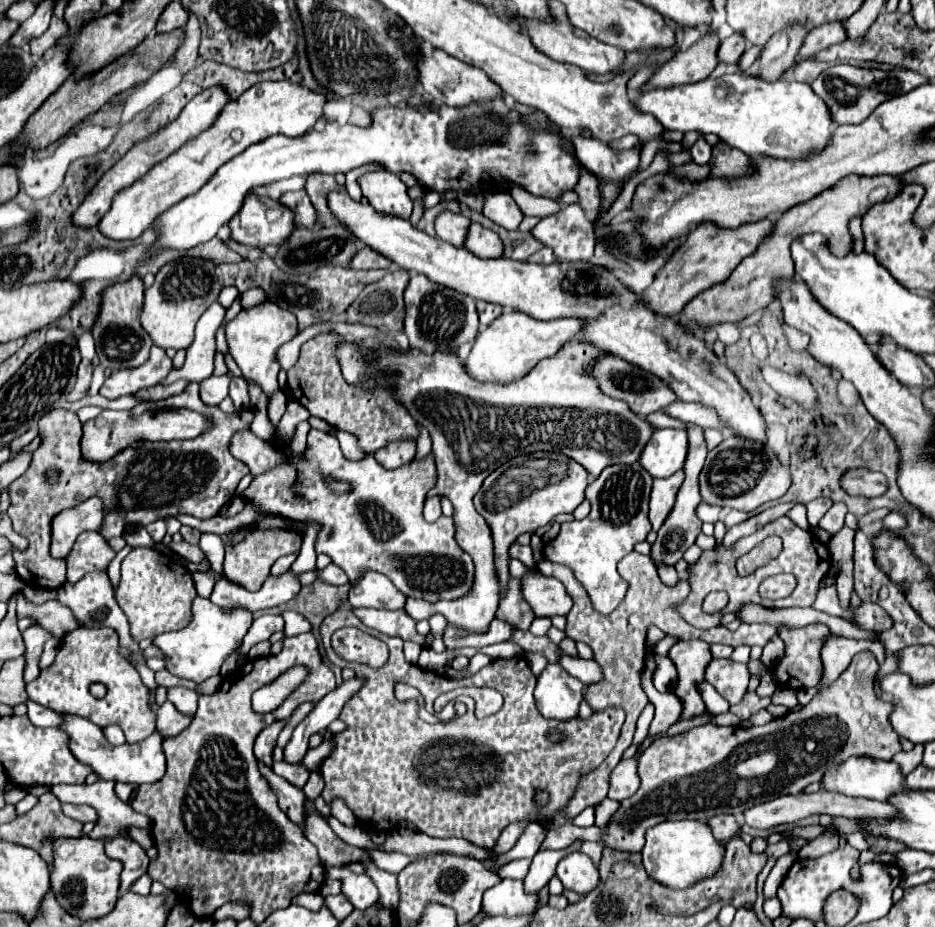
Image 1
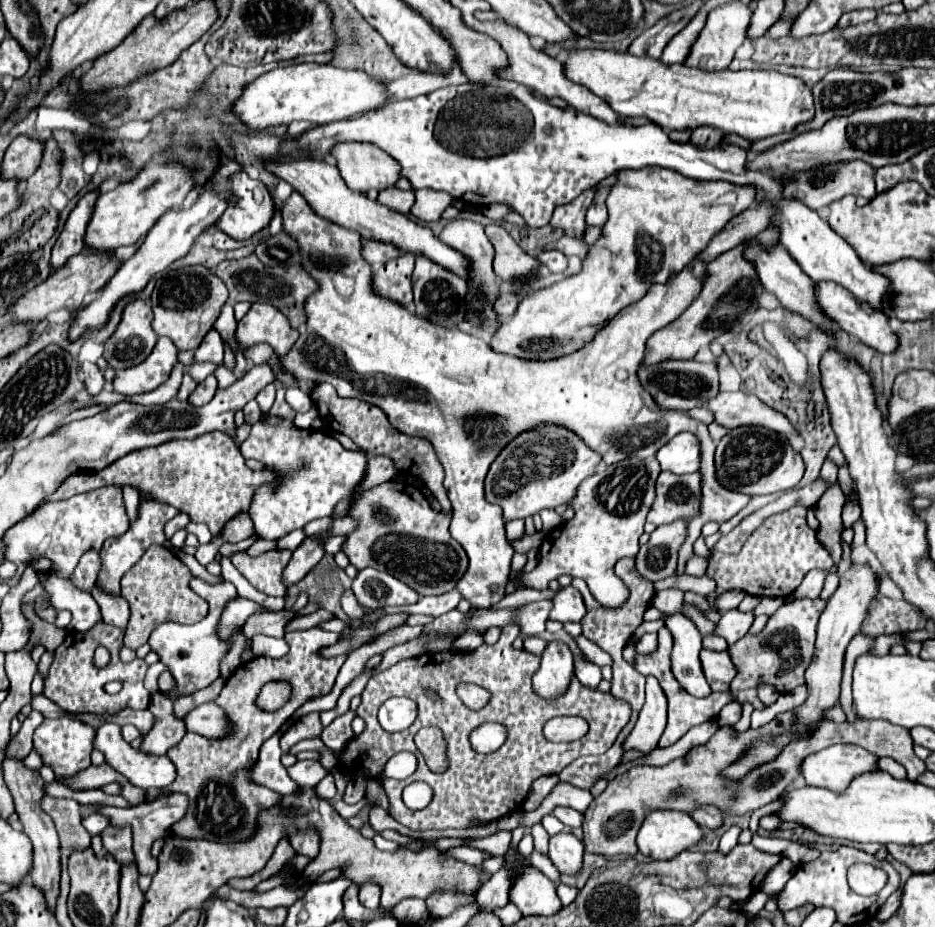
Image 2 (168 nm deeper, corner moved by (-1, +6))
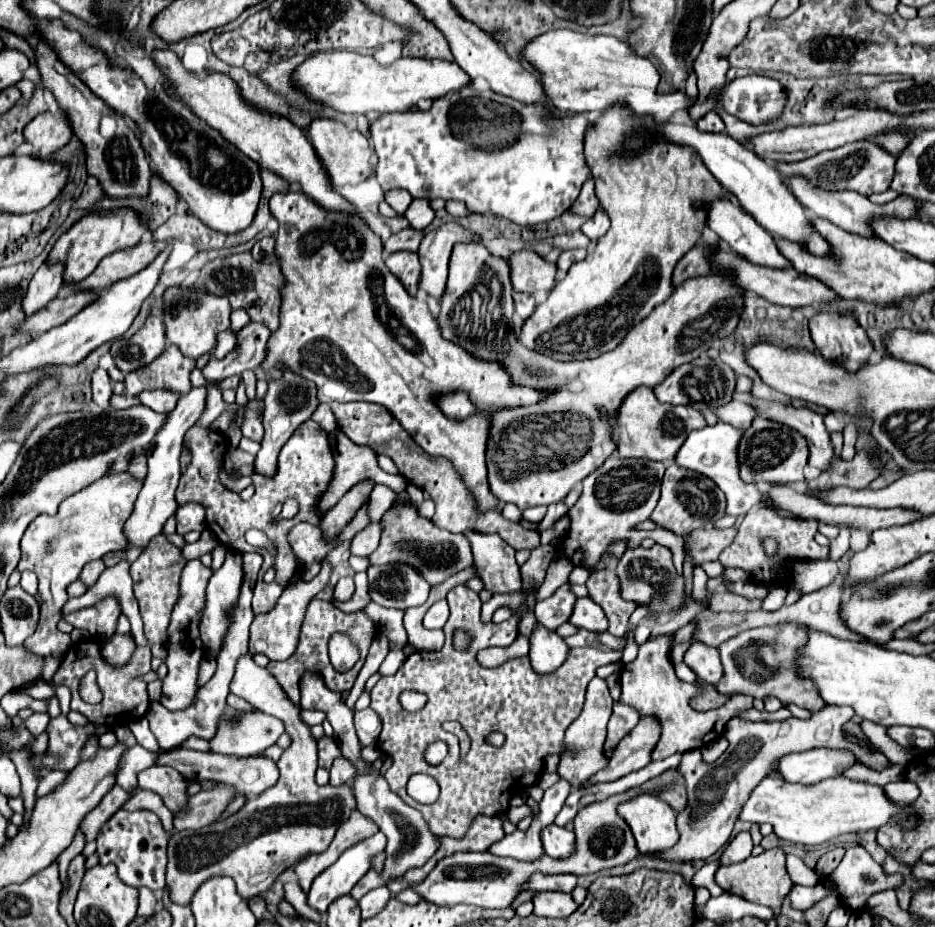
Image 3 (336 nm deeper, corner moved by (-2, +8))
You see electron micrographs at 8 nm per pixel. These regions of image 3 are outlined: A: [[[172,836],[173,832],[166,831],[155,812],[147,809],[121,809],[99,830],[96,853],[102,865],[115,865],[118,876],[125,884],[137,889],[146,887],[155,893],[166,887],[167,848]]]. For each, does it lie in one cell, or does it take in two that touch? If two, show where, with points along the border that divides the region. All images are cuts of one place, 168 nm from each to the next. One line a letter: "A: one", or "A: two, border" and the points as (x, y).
A: one

